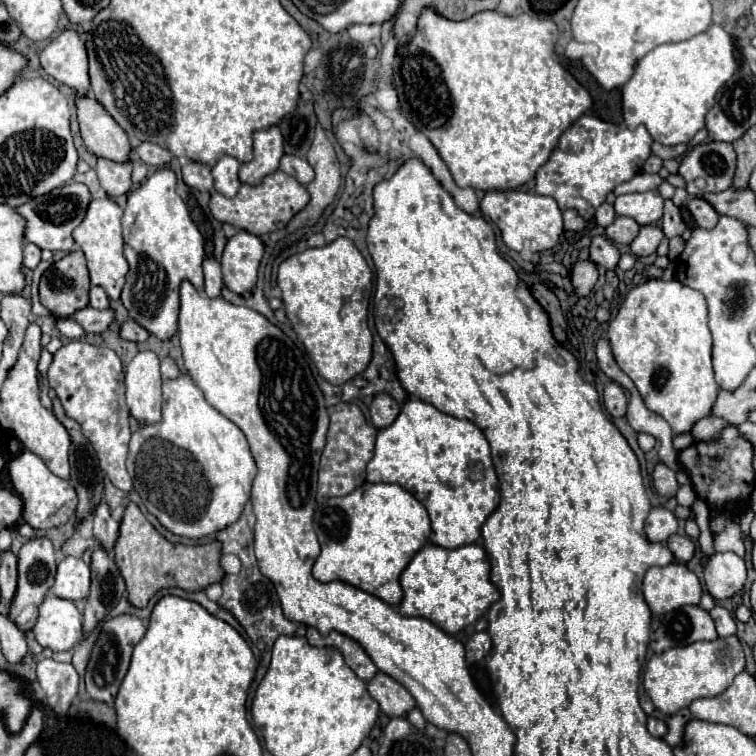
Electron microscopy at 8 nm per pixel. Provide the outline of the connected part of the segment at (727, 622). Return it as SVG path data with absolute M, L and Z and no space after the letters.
M714 607L710 611L710 615L712 615L714 623L716 623L718 637L728 637L728 635L736 633L736 621L734 621L734 617L724 607Z

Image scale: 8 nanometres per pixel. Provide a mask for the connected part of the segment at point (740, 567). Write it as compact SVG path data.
M714 553L704 569L704 583L714 599L736 595L746 581L744 559L736 553Z

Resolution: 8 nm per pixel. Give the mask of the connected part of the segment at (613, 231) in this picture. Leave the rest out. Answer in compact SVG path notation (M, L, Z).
M616 217L612 225L606 227L606 237L614 243L632 243L632 239L638 235L640 225L630 217Z

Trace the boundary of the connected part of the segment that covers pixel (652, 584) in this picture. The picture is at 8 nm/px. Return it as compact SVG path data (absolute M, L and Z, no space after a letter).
M670 563L646 571L644 601L654 615L664 615L684 605L698 605L700 597L700 579L682 563Z

